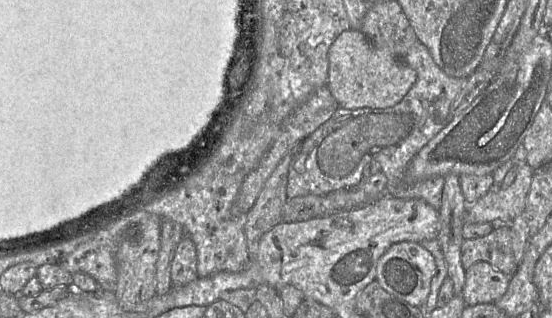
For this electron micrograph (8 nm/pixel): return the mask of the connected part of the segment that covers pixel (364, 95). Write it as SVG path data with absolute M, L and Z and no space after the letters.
M344 30L328 50L328 88L346 109L387 108L399 103L417 80L417 73L403 58L375 46L360 30Z

